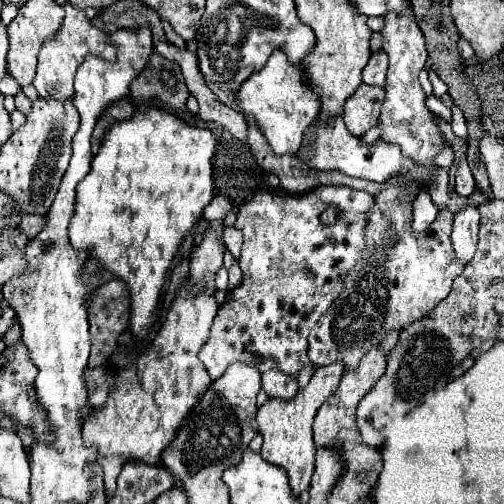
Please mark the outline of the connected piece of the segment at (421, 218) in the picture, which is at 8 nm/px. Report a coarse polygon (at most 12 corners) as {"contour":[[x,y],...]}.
{"contour":[[429,195],[417,199],[414,230],[430,228],[437,208]]}

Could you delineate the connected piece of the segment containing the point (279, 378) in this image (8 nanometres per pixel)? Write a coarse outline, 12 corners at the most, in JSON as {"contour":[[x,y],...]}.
{"contour":[[268,370],[260,380],[270,398],[292,400],[298,382],[282,372]]}

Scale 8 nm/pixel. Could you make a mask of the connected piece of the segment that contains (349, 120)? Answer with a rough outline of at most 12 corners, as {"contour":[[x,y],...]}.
{"contour":[[360,84],[342,118],[354,136],[378,124],[384,88]]}

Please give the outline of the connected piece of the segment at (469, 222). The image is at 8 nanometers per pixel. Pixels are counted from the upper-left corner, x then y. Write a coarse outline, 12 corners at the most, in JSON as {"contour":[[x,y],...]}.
{"contour":[[478,208],[454,216],[450,238],[466,266],[478,244]]}

